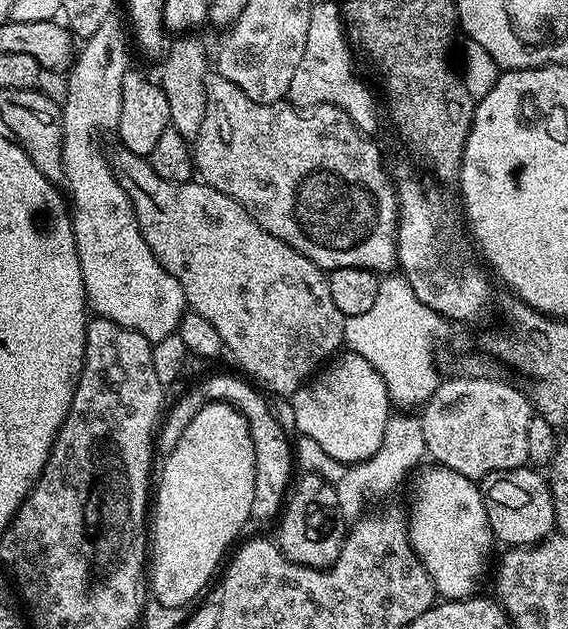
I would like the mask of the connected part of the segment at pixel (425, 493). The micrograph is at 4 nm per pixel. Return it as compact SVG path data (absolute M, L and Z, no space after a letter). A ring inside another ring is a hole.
M438 464L432 468L420 470L421 478L413 489L413 502L407 505L409 542L429 572L434 590L442 598L462 601L480 590L477 588L485 577L485 564L495 546L495 538L487 523L478 482Z

